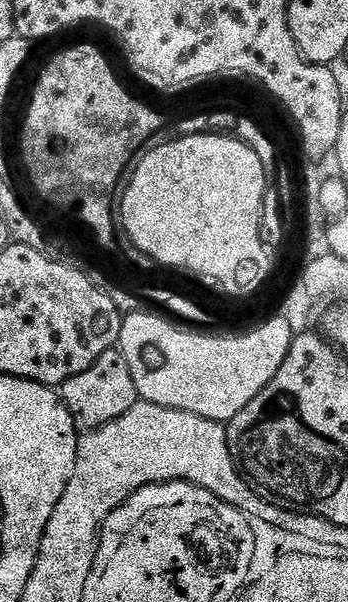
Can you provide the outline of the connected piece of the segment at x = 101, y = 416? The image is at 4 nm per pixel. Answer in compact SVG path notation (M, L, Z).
M117 348L107 350L99 362L92 364L83 374L75 374L75 378L67 378L59 386L61 401L67 406L75 426L82 433L91 432L105 424L115 422L115 418L123 418L131 406L139 403L135 390L135 378L131 378L131 370L127 366L127 358Z

